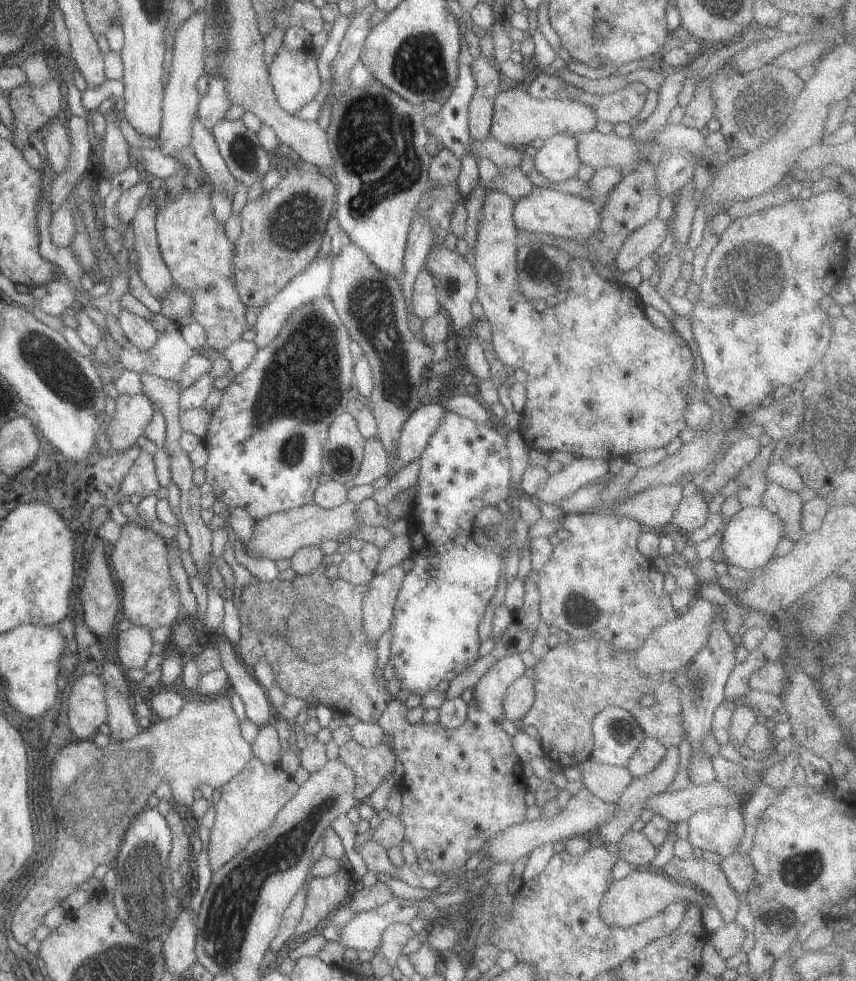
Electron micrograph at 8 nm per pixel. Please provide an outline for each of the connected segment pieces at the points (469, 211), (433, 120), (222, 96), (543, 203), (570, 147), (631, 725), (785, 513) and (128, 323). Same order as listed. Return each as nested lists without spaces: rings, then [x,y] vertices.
[[[477,182],[476,185],[462,198],[466,213],[463,240],[469,249],[463,258],[470,266],[473,266],[474,262],[473,248],[476,239],[478,215],[487,189],[487,187],[481,186],[480,182]]]
[[[461,48],[456,61],[458,68],[457,78],[455,79],[452,91],[449,93],[448,98],[441,103],[439,112],[435,112],[431,115],[424,114],[422,124],[426,128],[426,133],[430,136],[430,140],[435,142],[435,144],[438,143],[437,147],[450,150],[461,162],[466,154],[470,154],[469,143],[471,138],[468,135],[467,107],[475,88],[475,81],[470,71],[472,57],[465,48]]]
[[[214,75],[207,76],[207,92],[199,99],[196,118],[211,132],[212,128],[225,116],[230,102],[224,89],[224,80]]]
[[[533,187],[525,196],[516,199],[512,208],[512,217],[516,229],[580,242],[596,233],[600,221],[598,205],[591,200],[549,187]]]
[[[555,133],[546,138],[532,160],[534,169],[550,183],[575,176],[580,165],[574,138],[567,133]]]
[[[606,706],[590,722],[592,750],[589,760],[597,764],[625,767],[644,739],[641,727],[631,712]]]
[[[768,481],[762,494],[762,506],[780,519],[782,538],[795,542],[804,533],[800,525],[801,499],[795,491],[788,491]]]
[[[120,310],[116,318],[120,328],[119,339],[135,346],[136,352],[149,350],[155,344],[159,335],[142,317]]]

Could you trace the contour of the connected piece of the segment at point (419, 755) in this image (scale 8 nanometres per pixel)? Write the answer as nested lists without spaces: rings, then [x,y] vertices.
[[[519,654],[501,657],[493,663],[473,686],[463,724],[454,729],[444,729],[435,724],[423,724],[422,720],[408,724],[405,706],[396,699],[386,703],[375,723],[385,734],[391,735],[392,753],[401,762],[404,775],[399,780],[399,820],[404,830],[403,840],[415,852],[417,864],[430,873],[450,873],[464,866],[464,862],[493,837],[508,826],[526,820],[524,796],[527,792],[526,777],[521,762],[510,745],[510,736],[501,729],[503,719],[501,701],[505,689],[523,675],[525,666]]]

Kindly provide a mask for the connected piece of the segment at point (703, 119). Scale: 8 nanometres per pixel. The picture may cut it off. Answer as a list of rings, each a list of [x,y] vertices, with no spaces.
[[[696,78],[692,97],[683,107],[684,113],[681,124],[686,127],[701,128],[706,126],[713,114],[713,99],[709,83],[705,79]]]

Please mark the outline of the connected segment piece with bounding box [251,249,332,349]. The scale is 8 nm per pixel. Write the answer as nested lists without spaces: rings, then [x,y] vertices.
[[[325,249],[319,256],[315,257],[307,266],[303,267],[291,280],[281,287],[268,301],[257,310],[255,323],[251,327],[253,329],[253,342],[257,349],[263,348],[275,338],[276,332],[279,332],[281,324],[289,316],[292,310],[295,310],[300,304],[311,302],[317,297],[325,295],[326,286],[330,281],[330,266],[332,258]]]

